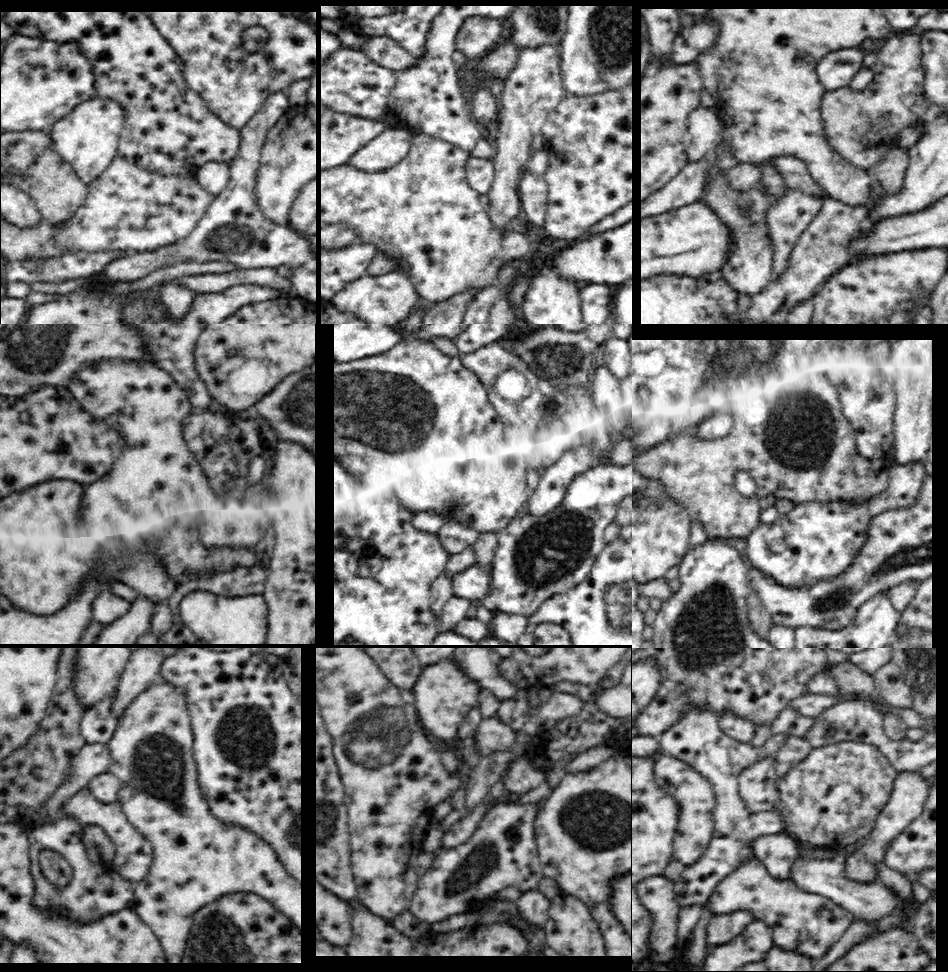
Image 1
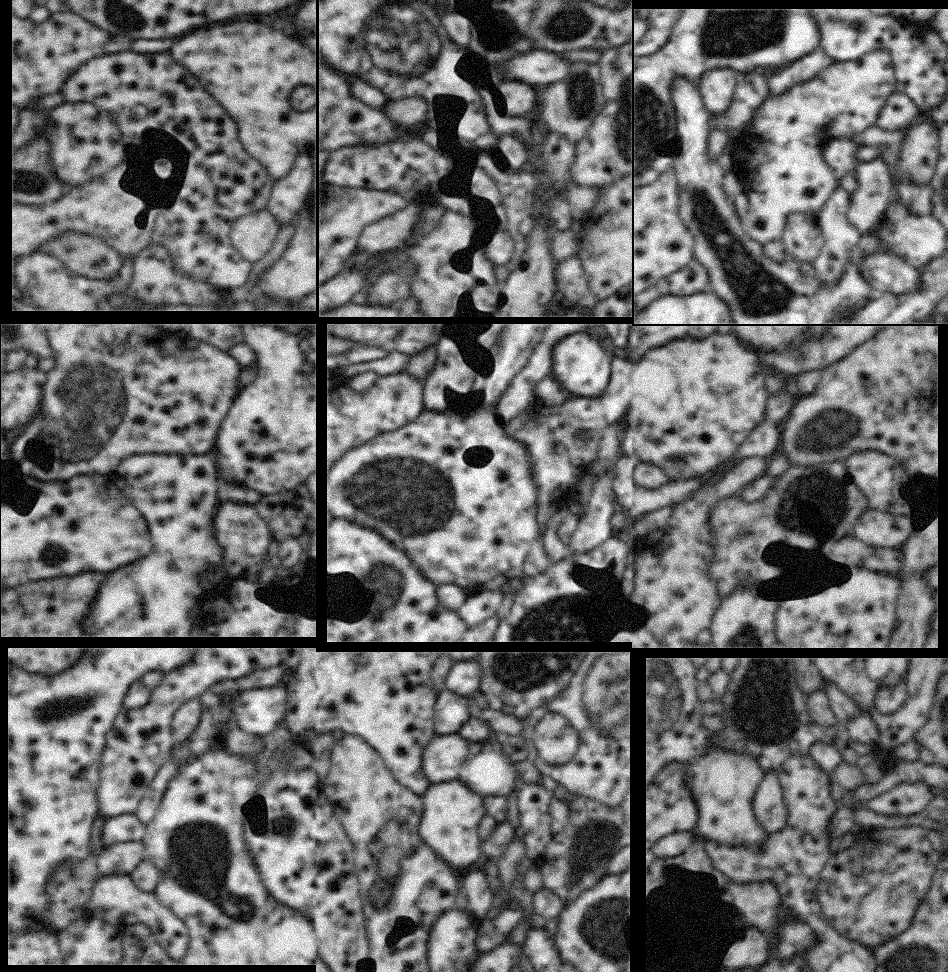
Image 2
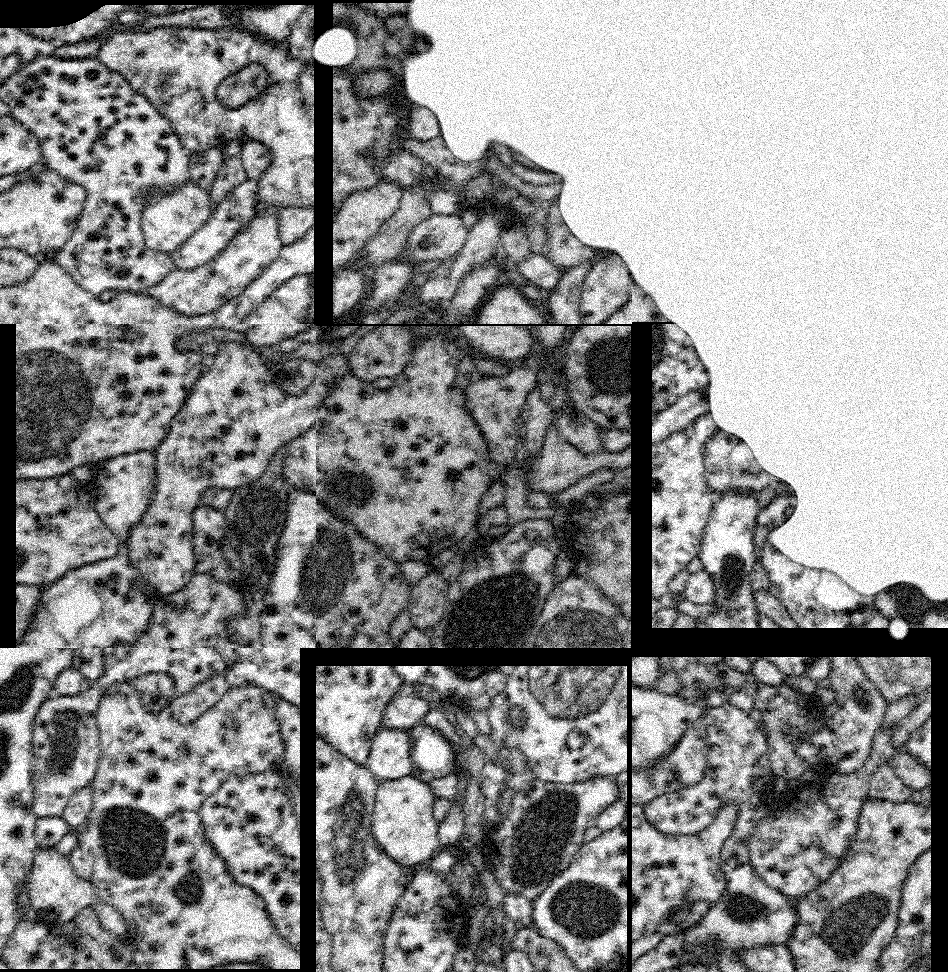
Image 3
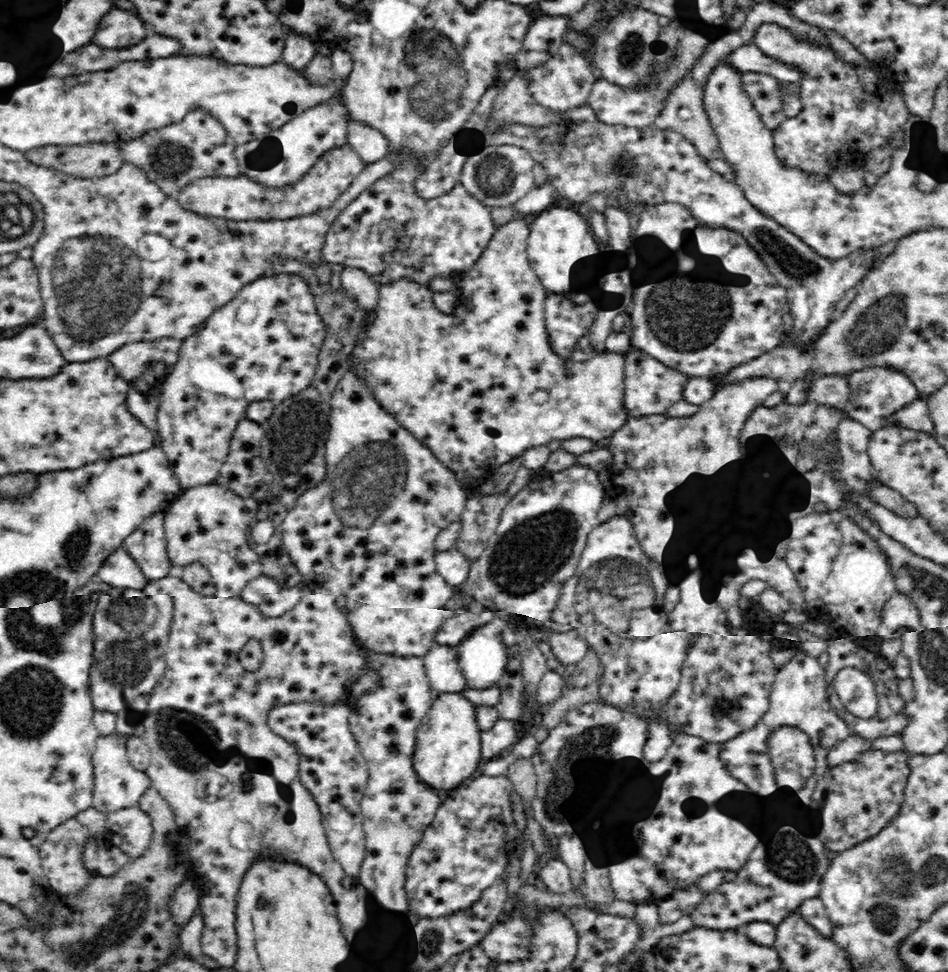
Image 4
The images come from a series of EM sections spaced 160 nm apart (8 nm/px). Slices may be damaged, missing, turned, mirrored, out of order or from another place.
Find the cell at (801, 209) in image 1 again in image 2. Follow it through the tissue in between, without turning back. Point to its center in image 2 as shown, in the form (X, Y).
(831, 266)

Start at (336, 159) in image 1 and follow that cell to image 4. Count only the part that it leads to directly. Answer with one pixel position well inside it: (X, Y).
(241, 199)

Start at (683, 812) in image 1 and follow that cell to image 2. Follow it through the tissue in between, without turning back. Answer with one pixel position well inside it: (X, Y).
(746, 948)

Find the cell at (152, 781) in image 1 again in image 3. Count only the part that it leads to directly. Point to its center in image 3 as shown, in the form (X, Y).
(145, 836)

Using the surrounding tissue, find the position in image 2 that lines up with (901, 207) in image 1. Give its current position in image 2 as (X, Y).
(924, 291)

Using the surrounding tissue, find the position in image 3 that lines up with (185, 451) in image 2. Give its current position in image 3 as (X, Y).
(146, 452)

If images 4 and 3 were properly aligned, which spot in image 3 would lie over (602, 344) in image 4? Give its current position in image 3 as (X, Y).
(536, 399)

